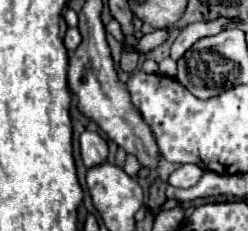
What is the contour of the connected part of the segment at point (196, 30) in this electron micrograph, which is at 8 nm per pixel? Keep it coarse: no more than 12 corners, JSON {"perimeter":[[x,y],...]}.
{"perimeter":[[227,19],[193,23],[171,45],[177,61],[197,39],[223,31]]}

